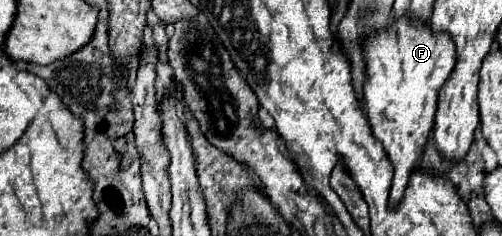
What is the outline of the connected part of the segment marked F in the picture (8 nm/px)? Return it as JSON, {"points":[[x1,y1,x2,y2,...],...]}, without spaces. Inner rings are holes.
{"points":[[400,18,386,32,368,38,366,66,366,114,372,134,382,142,394,168,394,184,390,190,390,208,394,208,402,200,410,176,418,170,424,146,434,128,438,90,454,70,454,44,448,34,436,34,428,24]]}

